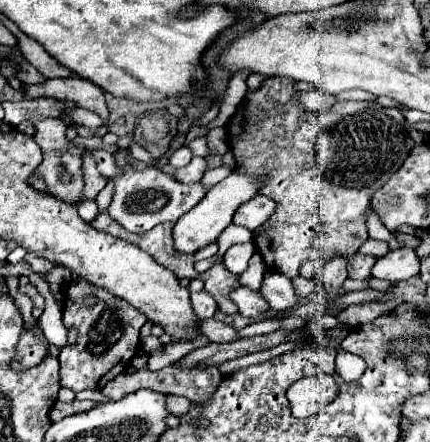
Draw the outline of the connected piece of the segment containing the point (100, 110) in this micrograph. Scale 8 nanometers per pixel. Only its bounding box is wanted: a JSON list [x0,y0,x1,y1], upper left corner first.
[27,78,109,127]

